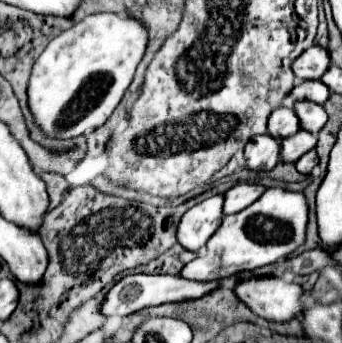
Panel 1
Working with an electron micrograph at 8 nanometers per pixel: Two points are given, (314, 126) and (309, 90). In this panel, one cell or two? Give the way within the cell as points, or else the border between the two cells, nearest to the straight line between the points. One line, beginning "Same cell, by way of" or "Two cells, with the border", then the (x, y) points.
Two cells, with the border (292, 105), (296, 104), (297, 102), (311, 101), (312, 103), (318, 103), (318, 105), (324, 106)

